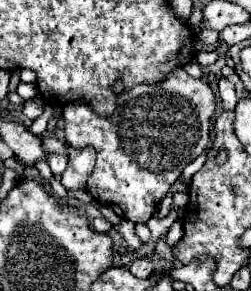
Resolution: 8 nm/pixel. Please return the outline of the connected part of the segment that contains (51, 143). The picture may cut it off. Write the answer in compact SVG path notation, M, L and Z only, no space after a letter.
M41 137L42 146L44 146L44 150L49 153L58 153L67 156L67 148L68 145L66 143L61 143L58 139L54 137L44 138Z

